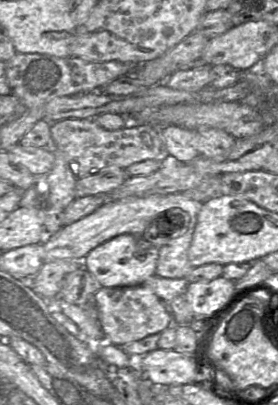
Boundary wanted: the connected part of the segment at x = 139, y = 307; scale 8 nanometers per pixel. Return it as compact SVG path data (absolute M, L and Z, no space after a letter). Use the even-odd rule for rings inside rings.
M146 285L100 287L93 296L93 303L105 342L120 348L149 335L161 333L173 324L172 316L167 312L163 301Z

